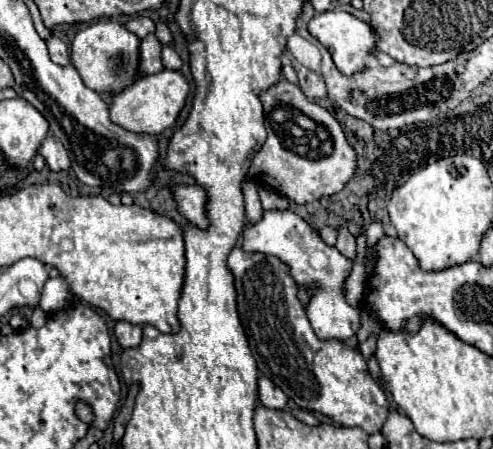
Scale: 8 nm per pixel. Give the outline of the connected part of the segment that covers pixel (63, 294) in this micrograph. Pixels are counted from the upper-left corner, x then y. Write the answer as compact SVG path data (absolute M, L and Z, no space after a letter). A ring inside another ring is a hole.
M55 277L55 279L47 279L37 307L43 309L45 313L55 313L59 309L65 309L71 301L73 301L73 295L69 293L67 283L63 281L63 277Z

